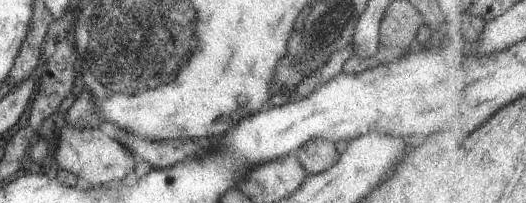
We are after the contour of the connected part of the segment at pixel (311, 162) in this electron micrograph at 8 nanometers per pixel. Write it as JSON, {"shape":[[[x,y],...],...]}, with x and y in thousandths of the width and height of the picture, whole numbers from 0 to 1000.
{"shape":[[[593,680],[559,744],[586,862],[603,857],[639,803],[644,754],[635,709],[616,680]]]}

